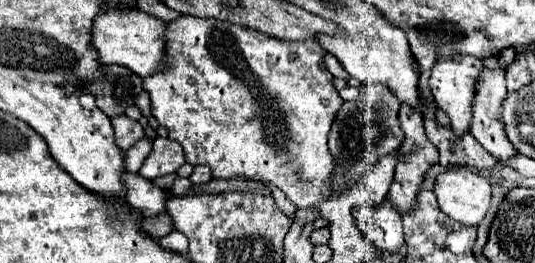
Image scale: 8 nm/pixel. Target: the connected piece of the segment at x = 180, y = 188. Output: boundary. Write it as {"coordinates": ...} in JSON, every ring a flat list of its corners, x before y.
{"coordinates":[[177,176,171,192,173,192,175,196,187,196,187,194,191,194,191,188,193,188,193,184,191,184,189,178,179,178,179,176]]}

